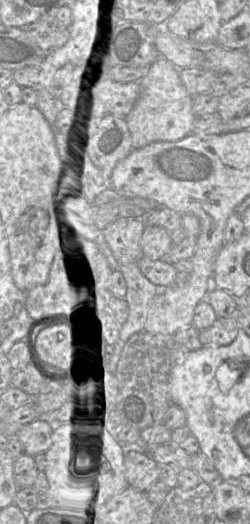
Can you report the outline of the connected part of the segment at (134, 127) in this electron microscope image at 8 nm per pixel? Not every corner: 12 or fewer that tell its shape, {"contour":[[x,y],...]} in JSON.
{"contour":[[159,56],[125,117],[134,149],[193,131],[192,97]]}

